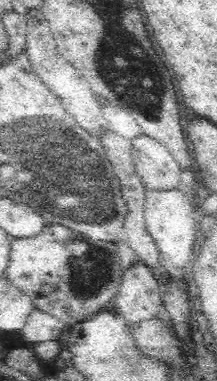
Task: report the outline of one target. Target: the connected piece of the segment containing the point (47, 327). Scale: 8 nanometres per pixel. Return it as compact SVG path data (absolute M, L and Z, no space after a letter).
M34 310L27 317L24 327L20 330L22 337L33 345L38 342L57 341L60 342L64 331L68 329L63 321L55 315Z

